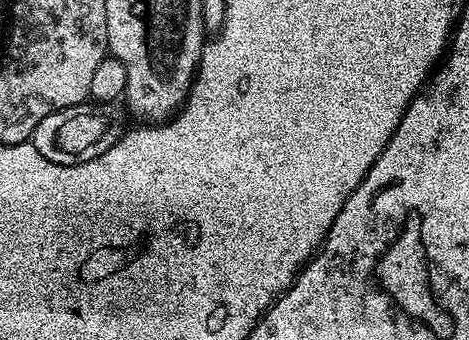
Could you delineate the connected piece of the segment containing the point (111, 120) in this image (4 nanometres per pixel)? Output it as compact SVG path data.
M87 100L72 108L60 108L52 116L44 116L34 129L33 144L36 152L52 164L84 164L112 148L124 133L122 118L113 114L105 102Z

